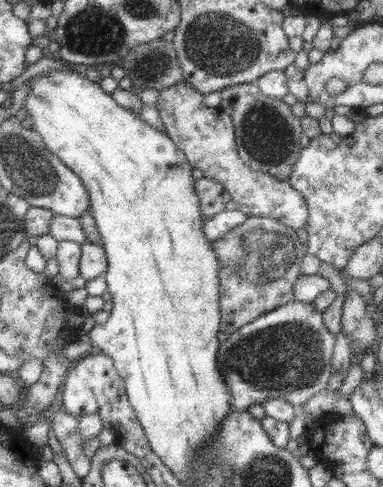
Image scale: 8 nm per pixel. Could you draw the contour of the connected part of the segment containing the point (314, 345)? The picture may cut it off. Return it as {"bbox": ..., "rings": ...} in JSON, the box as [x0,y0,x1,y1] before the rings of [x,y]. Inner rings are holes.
{"bbox":[217,302,334,411],"rings":[[[295,302],[295,304],[278,306],[277,309],[260,314],[255,320],[252,320],[246,325],[240,326],[237,330],[230,332],[229,338],[220,342],[220,345],[218,346],[217,366],[219,366],[219,372],[223,374],[225,384],[227,384],[227,388],[229,388],[229,396],[231,396],[229,404],[231,404],[231,409],[233,411],[246,411],[251,405],[263,404],[263,402],[267,402],[267,400],[271,399],[282,399],[293,406],[303,405],[311,396],[326,389],[327,381],[330,379],[331,355],[334,347],[334,340],[334,335],[331,334],[323,324],[322,312],[319,312],[313,303],[296,304]]]}

